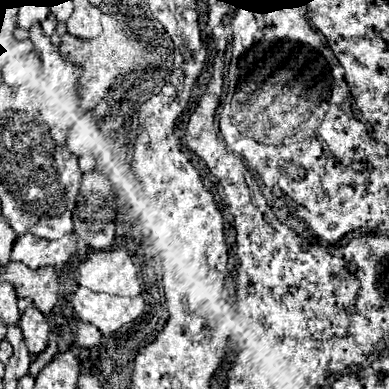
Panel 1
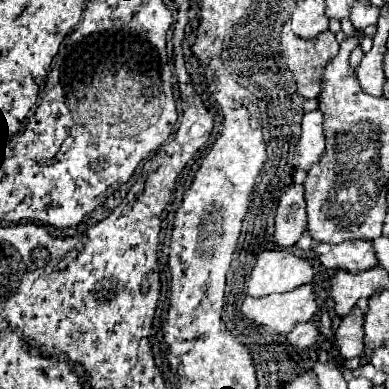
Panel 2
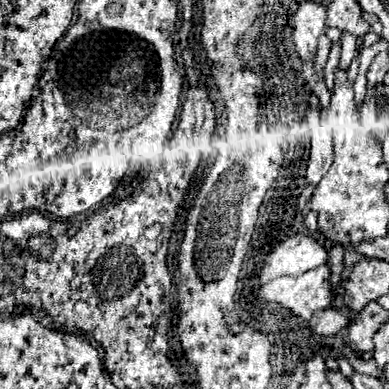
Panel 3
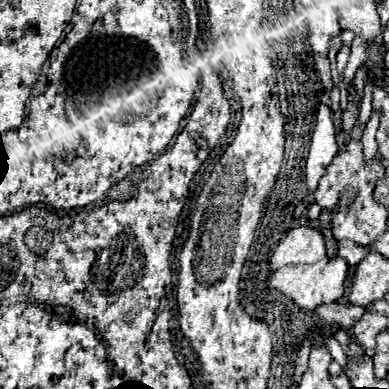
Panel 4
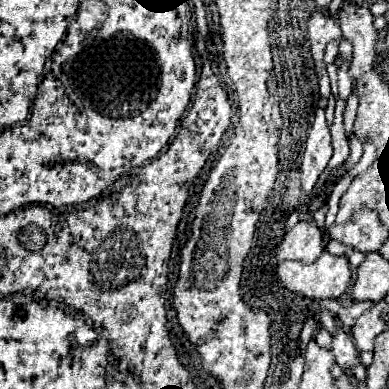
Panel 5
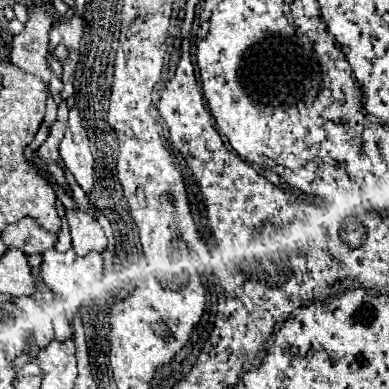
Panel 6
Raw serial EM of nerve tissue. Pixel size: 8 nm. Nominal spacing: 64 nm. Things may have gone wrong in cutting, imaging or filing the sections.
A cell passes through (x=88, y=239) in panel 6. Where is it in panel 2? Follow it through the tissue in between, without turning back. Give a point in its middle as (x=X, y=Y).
(x=278, y=270)

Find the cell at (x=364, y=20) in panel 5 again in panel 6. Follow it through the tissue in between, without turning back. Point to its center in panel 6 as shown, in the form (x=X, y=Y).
(x=28, y=51)

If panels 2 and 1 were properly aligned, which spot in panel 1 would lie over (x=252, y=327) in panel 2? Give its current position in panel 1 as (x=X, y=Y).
(x=131, y=322)

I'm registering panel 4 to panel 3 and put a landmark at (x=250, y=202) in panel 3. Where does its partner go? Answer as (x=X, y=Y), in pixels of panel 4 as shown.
(x=249, y=201)

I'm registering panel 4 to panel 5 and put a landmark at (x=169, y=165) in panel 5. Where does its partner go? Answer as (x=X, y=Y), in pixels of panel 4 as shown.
(x=173, y=163)

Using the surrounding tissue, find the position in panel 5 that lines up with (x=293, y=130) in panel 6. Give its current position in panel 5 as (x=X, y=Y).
(x=100, y=132)

